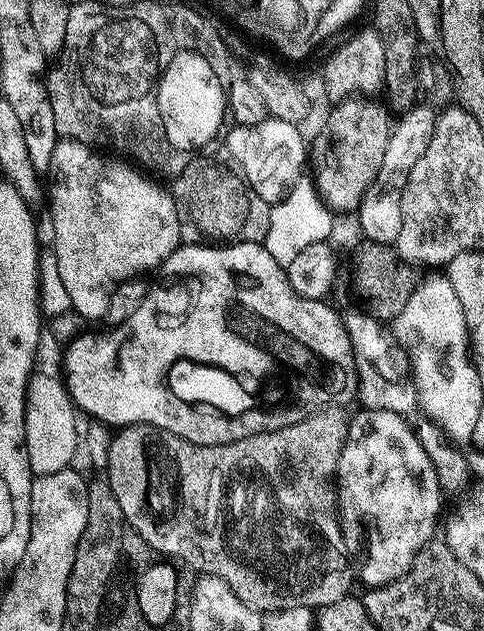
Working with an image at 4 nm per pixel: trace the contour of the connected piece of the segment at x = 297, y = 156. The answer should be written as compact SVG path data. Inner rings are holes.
M270 118L257 122L257 126L235 124L226 129L227 152L235 159L234 165L247 185L259 197L265 198L269 205L279 204L289 195L291 187L305 175L306 168L303 167L307 164L307 158L309 162L309 144L303 141L299 131L300 125Z

